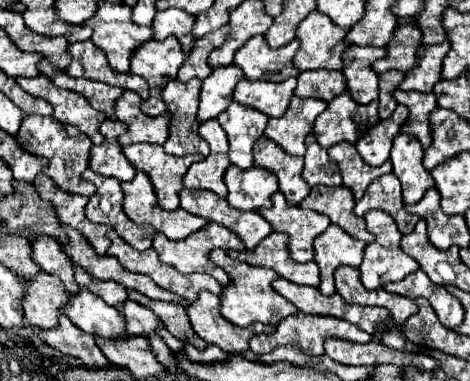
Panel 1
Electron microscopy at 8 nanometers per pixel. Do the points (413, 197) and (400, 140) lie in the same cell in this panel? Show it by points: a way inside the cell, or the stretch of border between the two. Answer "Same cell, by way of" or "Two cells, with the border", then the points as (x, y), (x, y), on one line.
Same cell, by way of (411, 164)

